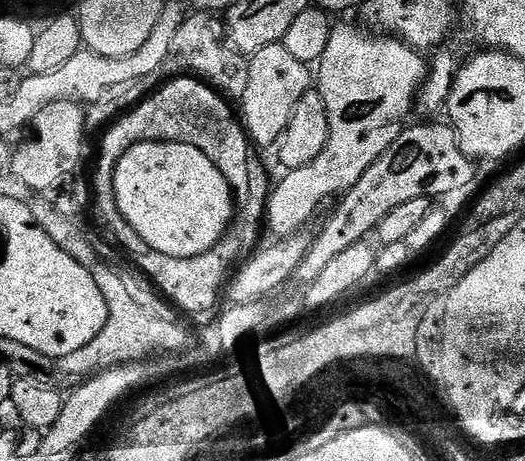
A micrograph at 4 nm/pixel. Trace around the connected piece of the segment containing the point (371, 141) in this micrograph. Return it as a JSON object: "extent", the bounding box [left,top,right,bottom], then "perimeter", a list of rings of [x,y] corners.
{"extent":[266,23,429,237],"perimeter":[[[337,23],[330,34],[330,42],[326,46],[326,54],[318,62],[314,72],[315,87],[322,94],[322,102],[326,102],[326,114],[330,118],[330,138],[326,150],[301,168],[294,168],[283,173],[280,181],[275,181],[268,197],[266,228],[273,232],[273,237],[292,236],[295,232],[307,229],[308,223],[316,216],[316,211],[327,200],[335,201],[351,190],[355,183],[378,162],[382,154],[396,140],[398,128],[403,125],[412,104],[417,103],[418,93],[424,87],[429,65],[423,60],[417,49],[404,44],[394,36],[373,34],[365,30],[359,23]]]}

